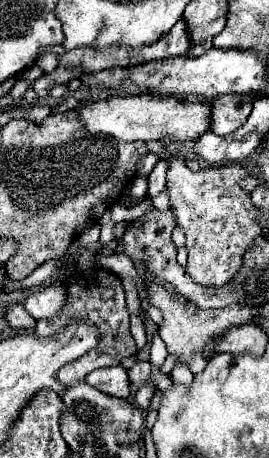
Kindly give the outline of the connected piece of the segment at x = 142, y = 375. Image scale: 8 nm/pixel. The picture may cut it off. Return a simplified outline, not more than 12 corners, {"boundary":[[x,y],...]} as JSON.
{"boundary":[[136,363],[130,369],[130,383],[140,387],[152,375],[150,363]]}

